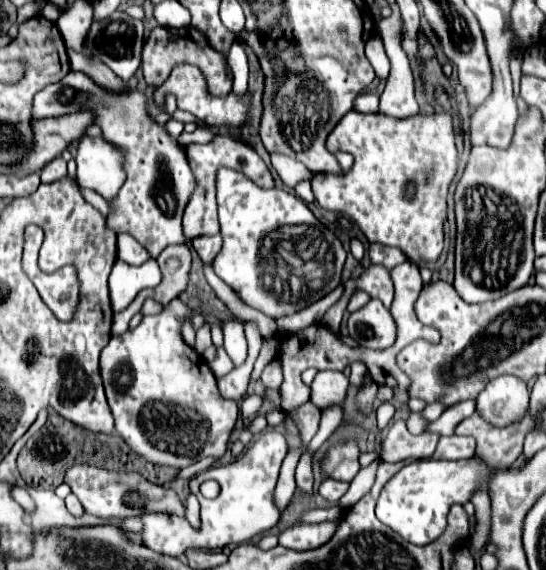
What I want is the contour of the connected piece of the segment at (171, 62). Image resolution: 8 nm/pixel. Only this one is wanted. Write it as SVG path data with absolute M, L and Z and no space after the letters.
M163 26L153 28L149 32L149 36L145 38L143 54L141 54L141 70L143 70L147 84L161 86L167 80L167 74L171 74L173 66L179 62L191 62L191 64L199 66L203 70L203 74L207 74L207 84L209 84L211 94L225 94L233 86L233 80L229 78L227 68L225 68L227 58L209 44L205 32L201 32L193 26L189 26L189 28L163 28Z

